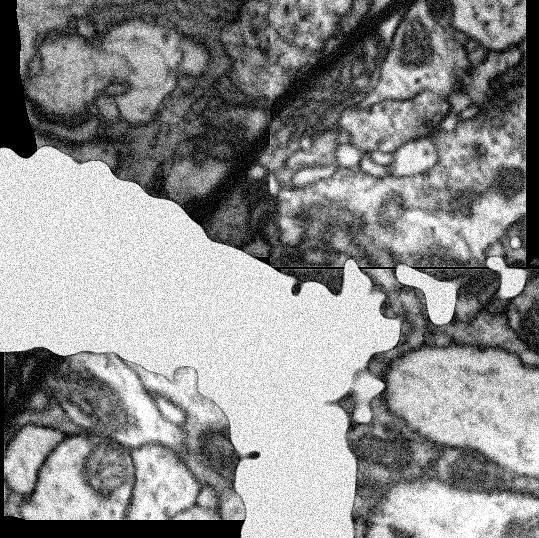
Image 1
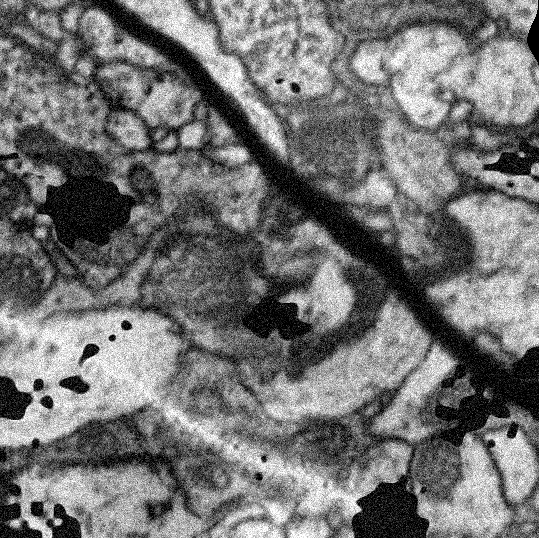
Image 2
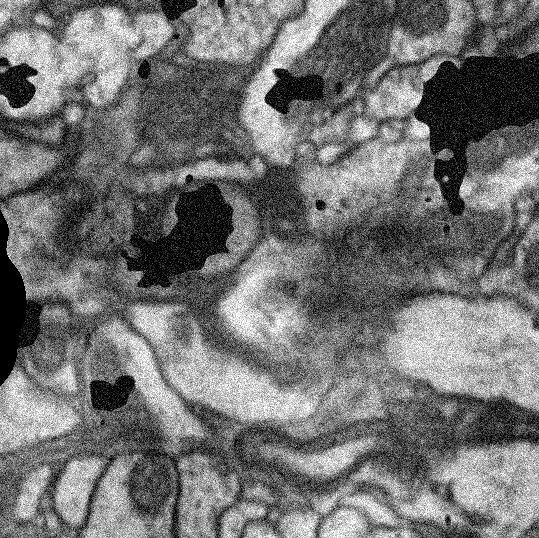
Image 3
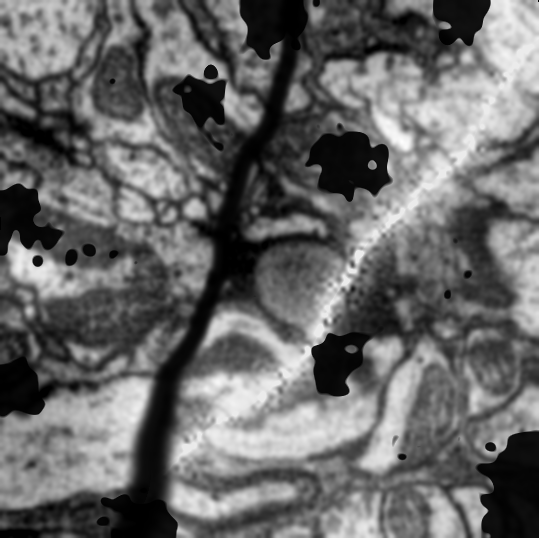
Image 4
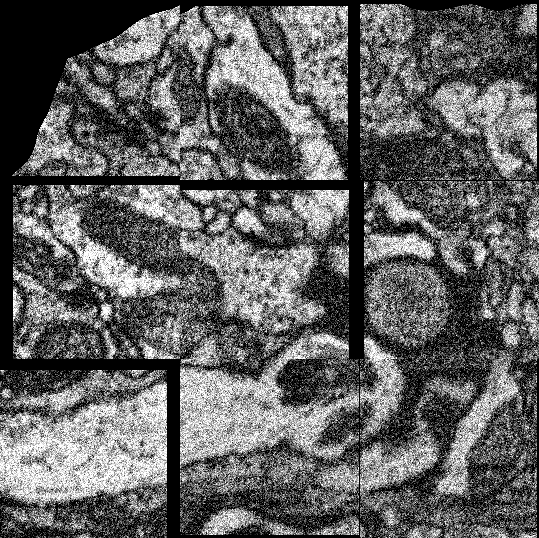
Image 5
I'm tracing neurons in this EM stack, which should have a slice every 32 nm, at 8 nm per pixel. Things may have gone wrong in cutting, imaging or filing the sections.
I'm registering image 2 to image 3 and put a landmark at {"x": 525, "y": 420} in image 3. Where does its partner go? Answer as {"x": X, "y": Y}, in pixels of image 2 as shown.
{"x": 69, "y": 447}

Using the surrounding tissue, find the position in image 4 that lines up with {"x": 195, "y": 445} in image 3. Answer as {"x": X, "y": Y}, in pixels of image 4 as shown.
{"x": 361, "y": 481}

